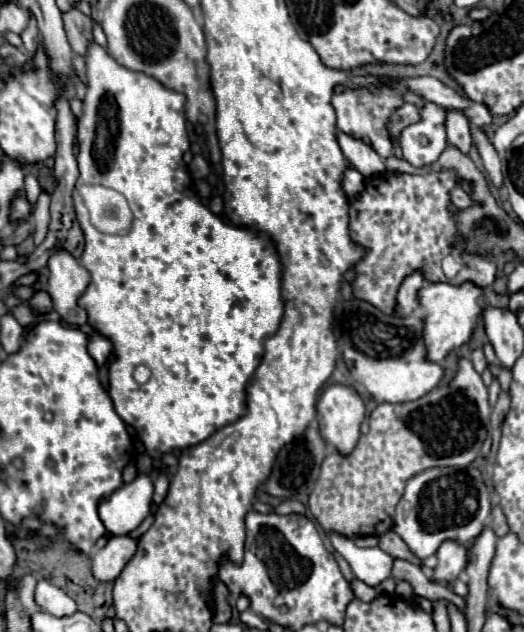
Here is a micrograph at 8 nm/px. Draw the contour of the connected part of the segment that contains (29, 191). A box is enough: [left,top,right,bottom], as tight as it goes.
[24,173,42,204]

